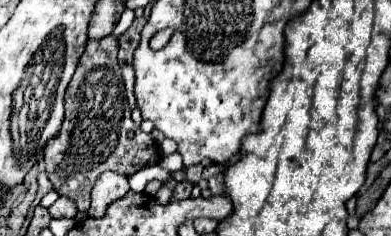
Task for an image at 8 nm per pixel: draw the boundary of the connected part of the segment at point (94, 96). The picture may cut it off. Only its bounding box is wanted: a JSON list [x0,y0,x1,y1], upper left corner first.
[45,36,161,212]

